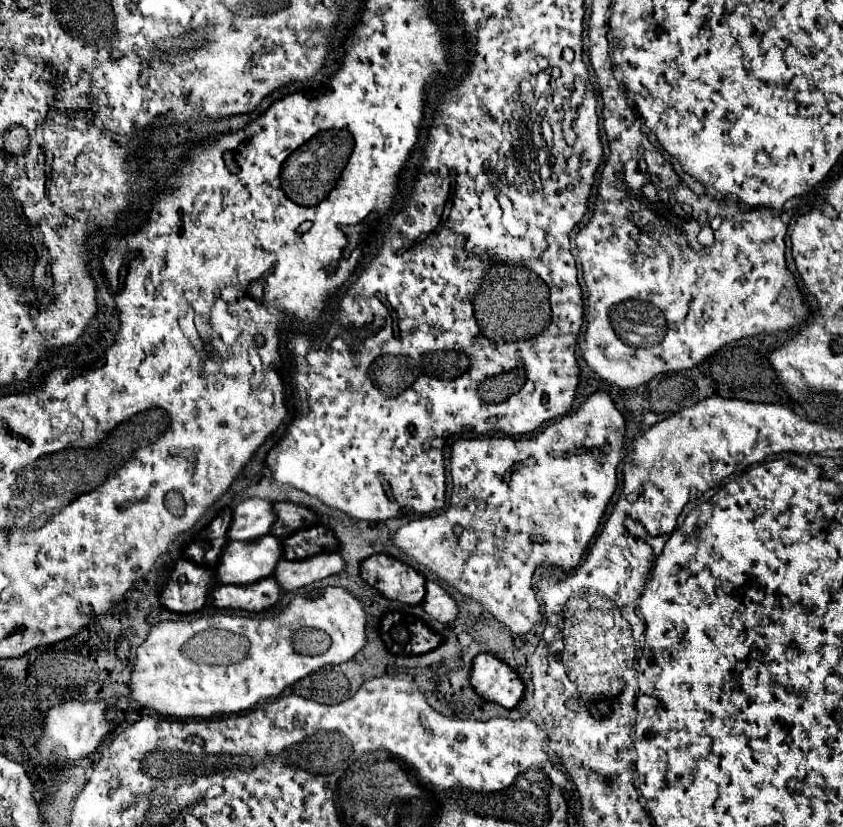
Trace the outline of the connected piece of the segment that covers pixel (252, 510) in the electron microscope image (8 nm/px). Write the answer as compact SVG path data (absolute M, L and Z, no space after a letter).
M247 499L233 509L233 525L229 525L229 539L233 541L253 541L267 535L275 515L273 503L265 499Z

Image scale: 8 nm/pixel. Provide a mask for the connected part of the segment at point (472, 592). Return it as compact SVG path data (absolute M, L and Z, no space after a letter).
M603 391L593 393L575 413L569 413L569 415L561 417L559 421L551 423L545 431L539 431L533 437L517 437L517 439L513 439L513 437L459 439L451 447L451 481L453 481L451 505L437 515L423 516L421 519L405 523L403 527L397 529L397 533L393 535L391 541L405 555L409 555L419 565L423 565L429 571L433 571L449 587L453 587L455 591L459 591L465 597L471 597L471 599L479 601L481 607L487 613L491 613L499 623L509 627L509 631L513 635L525 635L533 627L537 627L539 621L541 621L539 603L535 599L535 591L533 591L533 585L531 585L535 569L541 567L541 565L549 565L549 567L557 567L557 569L563 569L563 571L571 571L571 569L575 569L579 565L579 561L581 561L589 541L593 539L593 535L599 529L599 523L601 523L601 517L603 517L603 513L607 509L607 503L611 501L611 497L613 497L613 493L617 489L617 467L623 461L623 441L625 441L625 419L623 419L621 411L615 407L615 403L611 401L611 397L607 393L603 393Z

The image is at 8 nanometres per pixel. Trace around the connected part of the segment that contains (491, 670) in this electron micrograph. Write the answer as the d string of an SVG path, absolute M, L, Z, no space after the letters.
M481 653L473 659L469 679L481 699L497 703L505 709L513 709L523 697L525 687L517 673L507 663L489 653Z

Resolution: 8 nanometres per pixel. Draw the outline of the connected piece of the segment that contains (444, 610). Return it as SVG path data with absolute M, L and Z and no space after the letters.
M427 581L425 587L425 599L421 601L421 607L427 615L431 615L439 623L449 623L457 617L457 603L453 597L435 581Z

